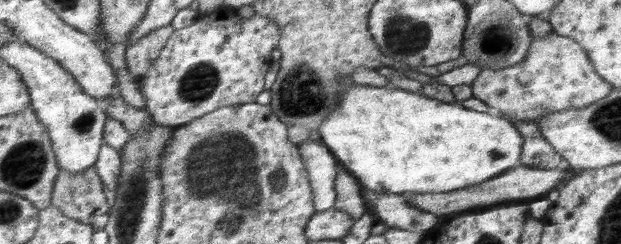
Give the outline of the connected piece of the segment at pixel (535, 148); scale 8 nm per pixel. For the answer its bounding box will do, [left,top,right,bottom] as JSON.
[520,136,564,170]

